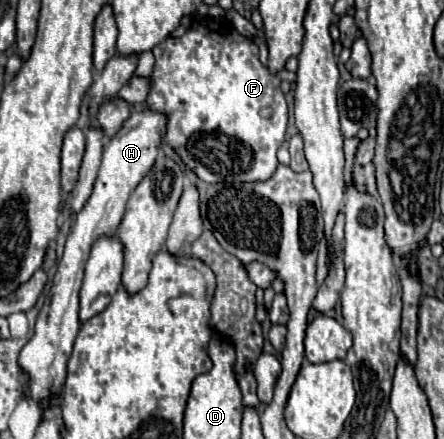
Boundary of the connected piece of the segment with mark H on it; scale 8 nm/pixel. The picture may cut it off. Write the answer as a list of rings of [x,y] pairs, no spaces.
[[[140,109],[130,115],[130,119],[124,123],[124,127],[118,131],[118,135],[110,139],[108,147],[102,153],[102,165],[98,171],[98,179],[94,183],[94,191],[92,191],[88,203],[84,205],[84,209],[76,215],[76,223],[68,235],[64,255],[58,261],[58,271],[54,275],[52,289],[38,315],[34,335],[24,345],[24,349],[20,351],[20,357],[18,357],[18,363],[24,371],[28,395],[32,395],[38,403],[44,401],[46,397],[62,391],[62,385],[66,379],[66,361],[72,353],[72,345],[74,345],[74,339],[80,329],[78,293],[82,287],[84,267],[88,261],[90,247],[100,235],[104,235],[104,233],[114,235],[118,223],[122,221],[130,193],[154,165],[154,159],[156,159],[156,153],[160,147],[160,139],[164,133],[164,125],[166,125],[164,115],[154,113],[150,109]]]

